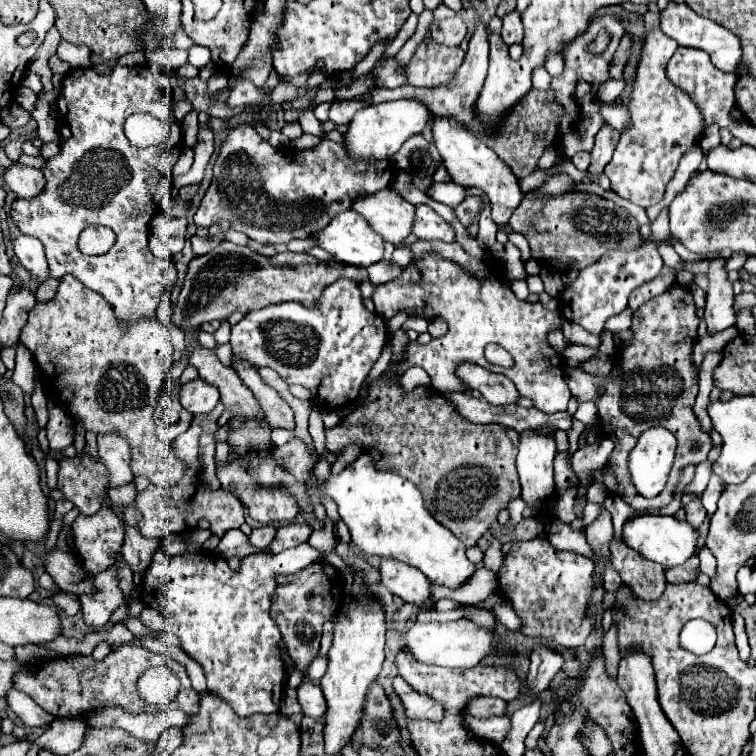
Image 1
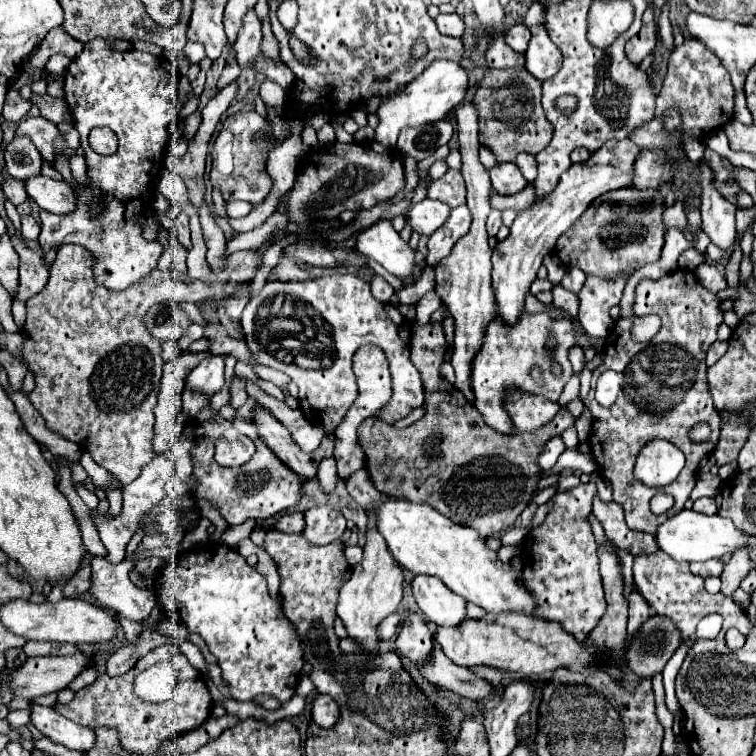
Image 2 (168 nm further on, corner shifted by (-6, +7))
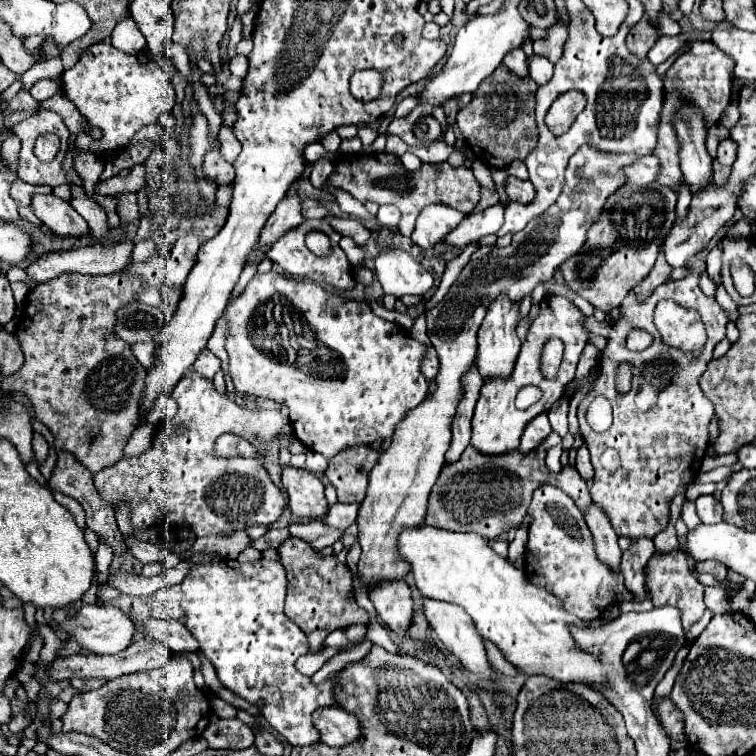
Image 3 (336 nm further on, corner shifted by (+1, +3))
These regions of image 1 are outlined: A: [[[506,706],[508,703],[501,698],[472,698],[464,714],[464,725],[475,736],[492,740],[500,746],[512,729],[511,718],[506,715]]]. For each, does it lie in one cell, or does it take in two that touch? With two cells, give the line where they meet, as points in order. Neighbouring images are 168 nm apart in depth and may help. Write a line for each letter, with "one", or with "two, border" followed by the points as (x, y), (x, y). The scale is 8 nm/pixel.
A: two, border (467, 711), (479, 718), (505, 715)

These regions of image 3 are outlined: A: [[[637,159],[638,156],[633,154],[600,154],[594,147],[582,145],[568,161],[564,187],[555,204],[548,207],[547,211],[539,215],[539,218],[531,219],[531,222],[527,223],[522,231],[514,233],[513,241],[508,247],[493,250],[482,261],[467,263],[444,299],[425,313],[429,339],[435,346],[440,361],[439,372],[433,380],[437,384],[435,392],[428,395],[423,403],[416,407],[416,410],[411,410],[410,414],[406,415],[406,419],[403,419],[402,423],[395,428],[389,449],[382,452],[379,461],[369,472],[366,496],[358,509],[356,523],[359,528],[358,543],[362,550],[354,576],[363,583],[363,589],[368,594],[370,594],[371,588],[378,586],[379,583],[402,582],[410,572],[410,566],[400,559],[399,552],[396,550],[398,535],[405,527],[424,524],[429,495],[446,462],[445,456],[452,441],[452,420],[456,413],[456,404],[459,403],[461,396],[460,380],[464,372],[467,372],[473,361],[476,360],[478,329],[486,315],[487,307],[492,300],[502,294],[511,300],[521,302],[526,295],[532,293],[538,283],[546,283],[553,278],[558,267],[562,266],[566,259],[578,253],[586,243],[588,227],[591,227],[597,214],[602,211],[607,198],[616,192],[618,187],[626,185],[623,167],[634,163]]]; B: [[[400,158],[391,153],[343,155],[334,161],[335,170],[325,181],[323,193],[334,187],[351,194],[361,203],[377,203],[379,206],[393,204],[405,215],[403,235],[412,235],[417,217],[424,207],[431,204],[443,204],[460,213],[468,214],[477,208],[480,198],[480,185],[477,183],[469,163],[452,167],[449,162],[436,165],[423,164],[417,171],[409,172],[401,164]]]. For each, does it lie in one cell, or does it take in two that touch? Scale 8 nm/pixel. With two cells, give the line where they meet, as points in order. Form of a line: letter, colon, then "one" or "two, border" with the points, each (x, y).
A: one
B: one

